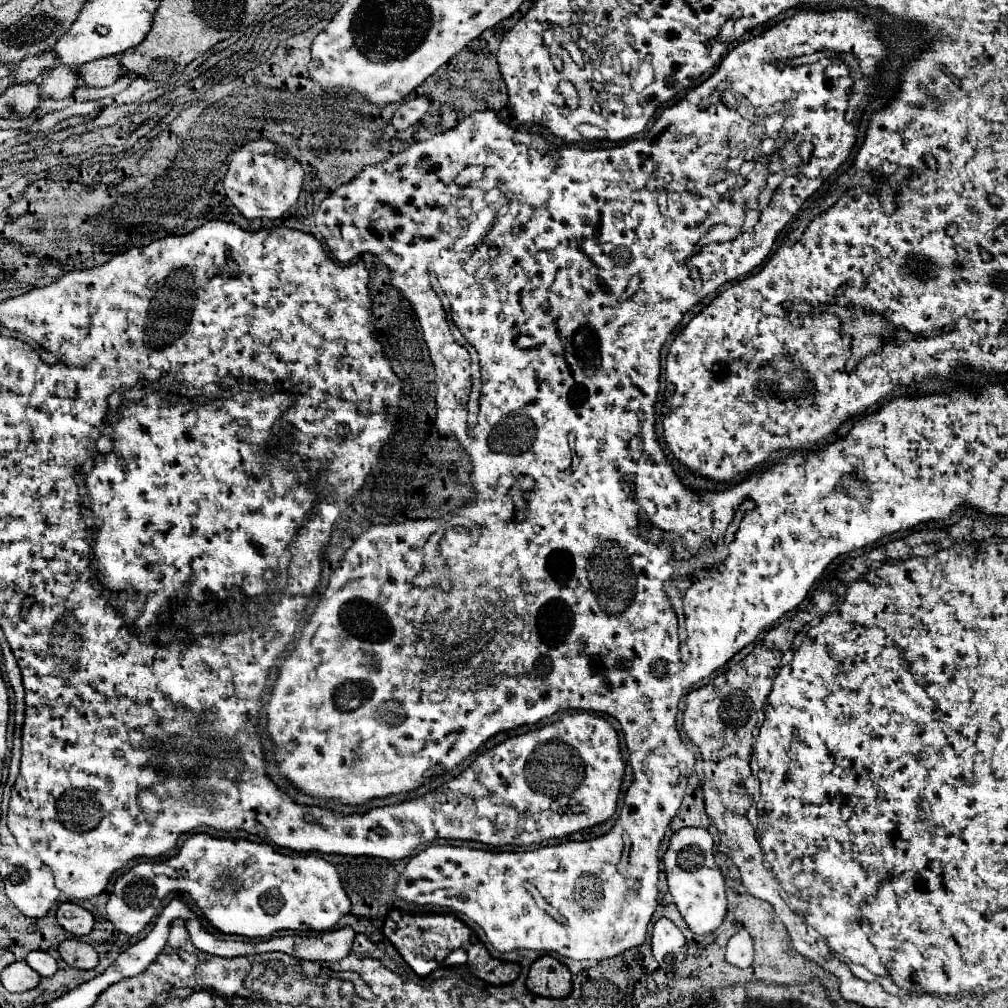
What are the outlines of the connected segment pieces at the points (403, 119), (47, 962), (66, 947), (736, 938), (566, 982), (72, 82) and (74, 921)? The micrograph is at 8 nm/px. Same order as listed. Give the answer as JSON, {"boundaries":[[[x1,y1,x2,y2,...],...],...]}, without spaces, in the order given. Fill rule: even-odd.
{"boundaries":[[[416,97,416,99,410,99,410,101,404,101,394,117,392,117,392,125,394,129,408,129,412,127,414,123,418,123,430,109,430,103,426,97]],[[32,951,26,959,26,963,38,971,42,977,52,977,56,973,56,959,48,951]],[[68,939,60,943,58,953,70,967,76,969,94,969,98,965,98,953,92,949,92,945,76,939]],[[738,931,736,935,730,937,728,945,726,945,726,961,734,967,746,969,750,967,754,957,754,949,752,949,752,937,748,935,748,931]],[[544,955,532,963,526,987,534,995,562,999,572,991,570,971,556,957]],[[58,65,52,71,44,73,40,79,40,89,44,97,50,99,66,99,72,95,72,91,80,85,78,71,72,67]],[[70,901,60,903,56,911,58,923,72,935,88,935,94,927,94,917,80,905,74,905]]]}

